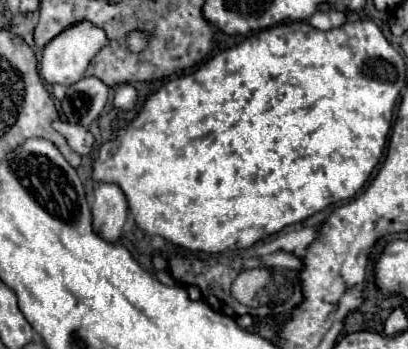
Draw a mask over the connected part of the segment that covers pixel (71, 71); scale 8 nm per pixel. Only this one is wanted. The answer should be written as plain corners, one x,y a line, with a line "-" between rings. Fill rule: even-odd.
78,22
78,24
70,26
70,30
64,30
62,34
58,34
58,38
54,38
50,44
44,46
44,54
42,54
42,62
40,62
40,76
48,84
72,86
84,78
84,72
86,72
92,56
106,44
108,44
108,40
106,40
106,34
102,28
90,26
90,22

